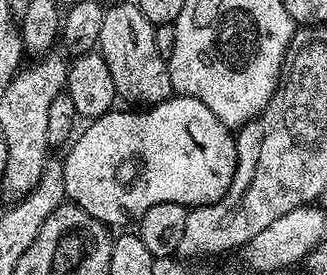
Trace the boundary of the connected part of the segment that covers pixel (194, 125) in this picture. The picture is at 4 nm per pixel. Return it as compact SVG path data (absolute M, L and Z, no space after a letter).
M174 94L169 100L145 110L118 111L111 110L91 119L87 123L90 125L86 129L83 127L65 149L62 173L69 203L83 208L101 224L115 226L125 216L137 218L148 210L148 206L156 206L160 202L176 202L191 209L224 198L236 174L236 136L224 122L220 122L220 118L216 118L216 114L212 114L212 110L208 110L208 106L204 106L204 102Z

